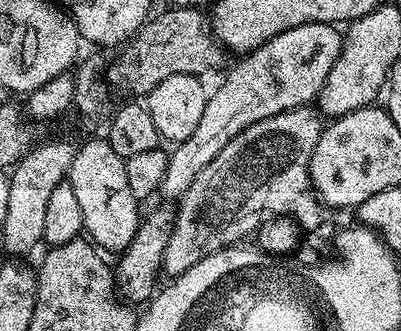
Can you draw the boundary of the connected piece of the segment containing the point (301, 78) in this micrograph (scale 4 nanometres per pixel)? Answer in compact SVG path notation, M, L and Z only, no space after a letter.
M330 22L301 24L297 28L289 28L289 32L281 32L281 36L273 36L273 40L261 44L250 54L242 55L238 59L239 63L235 67L232 65L226 71L228 74L224 76L223 83L216 90L210 91L205 104L205 113L201 116L201 121L198 122L193 136L189 136L189 140L178 143L168 153L165 180L161 180L159 194L162 197L172 198L172 200L182 198L184 192L189 188L189 184L193 184L193 180L197 180L197 176L201 176L205 164L209 164L209 160L213 160L213 156L217 156L217 152L221 152L221 148L225 148L225 144L229 144L229 140L236 138L245 128L249 128L269 116L289 112L298 106L312 105L318 99L321 88L325 84L325 76L329 76L343 47L344 35L340 31L338 34L335 30L338 29Z

